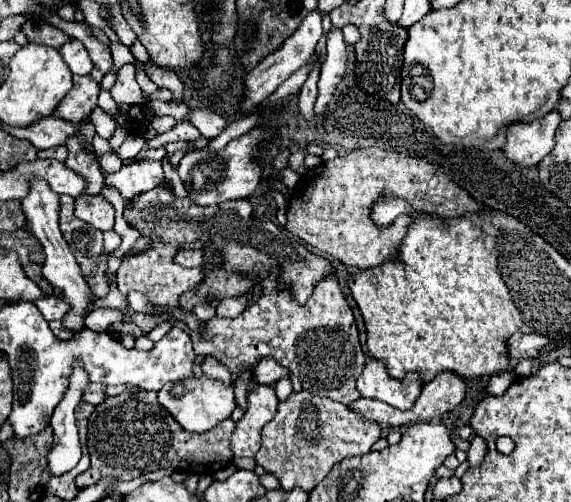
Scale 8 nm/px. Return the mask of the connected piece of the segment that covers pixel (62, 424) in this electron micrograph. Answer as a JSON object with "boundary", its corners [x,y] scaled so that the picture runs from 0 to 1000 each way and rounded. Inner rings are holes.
{"boundary":[[[133,723],[130,743],[123,751],[123,771],[88,835],[95,878],[84,902],[84,934],[91,946],[112,946],[126,938],[144,910],[137,855],[130,843],[130,815],[144,803],[144,779],[151,767],[154,767],[154,743]]]}

